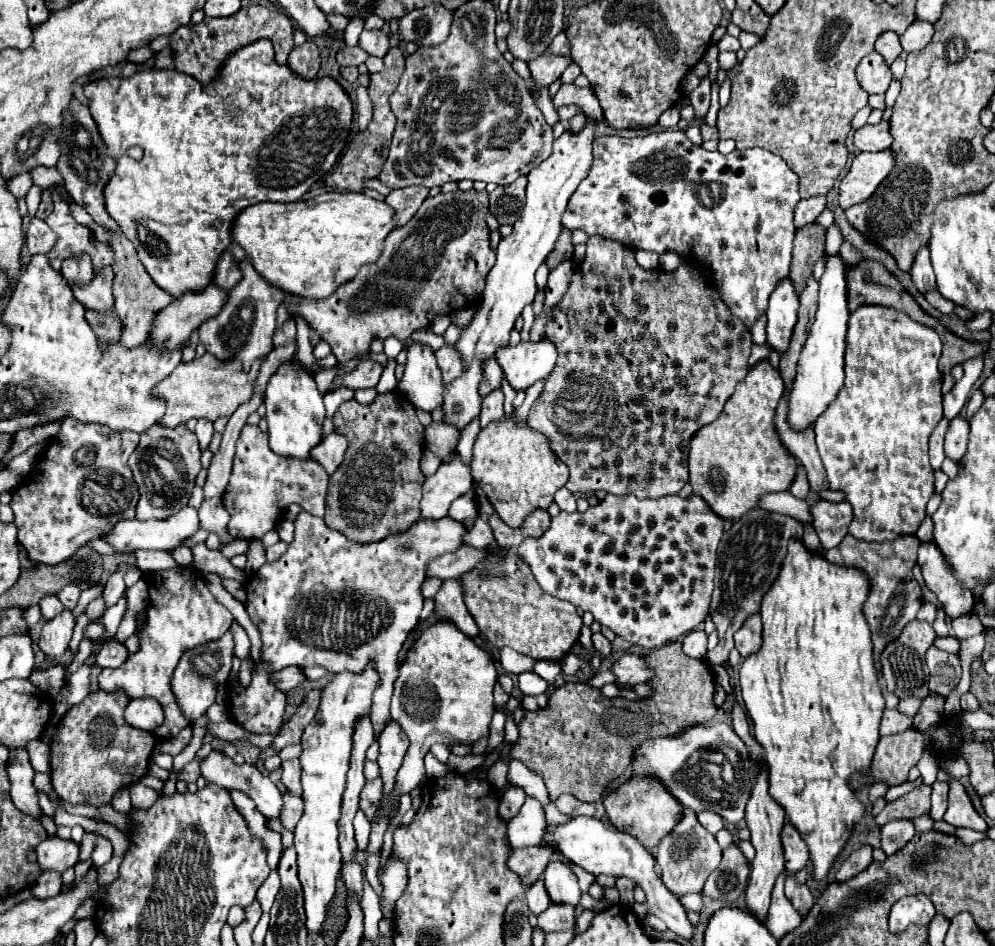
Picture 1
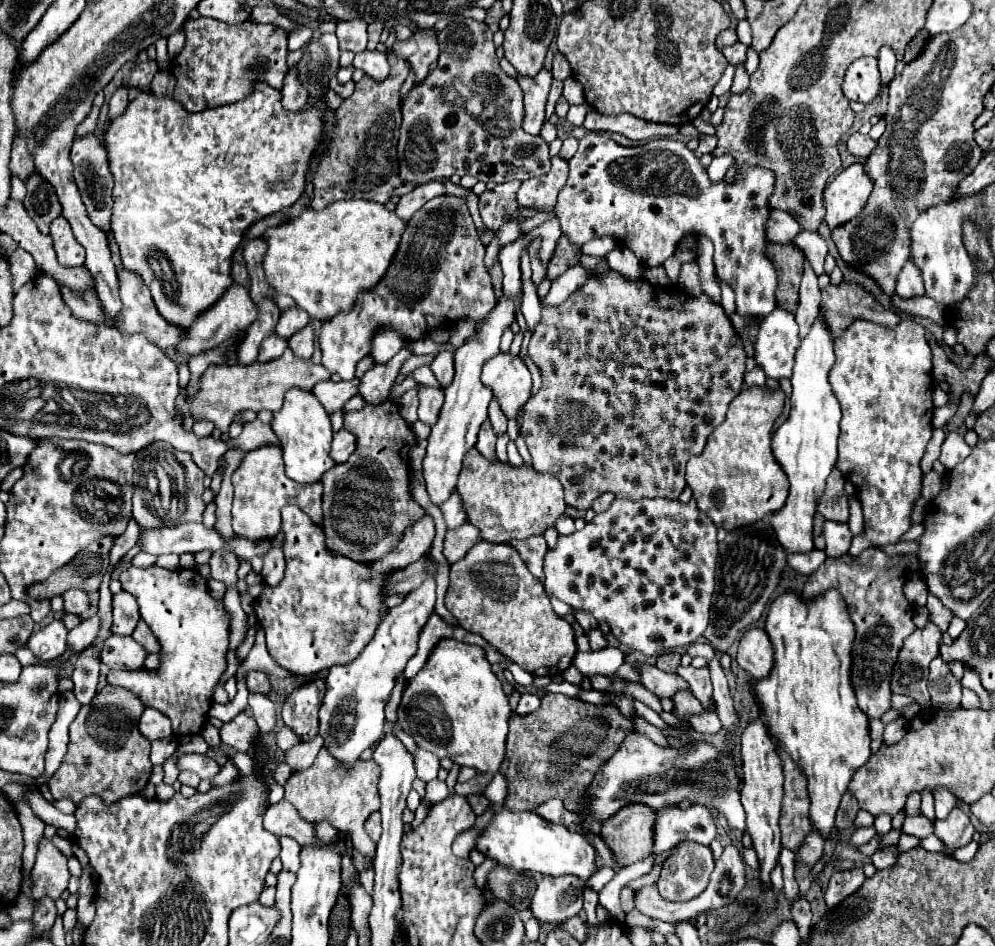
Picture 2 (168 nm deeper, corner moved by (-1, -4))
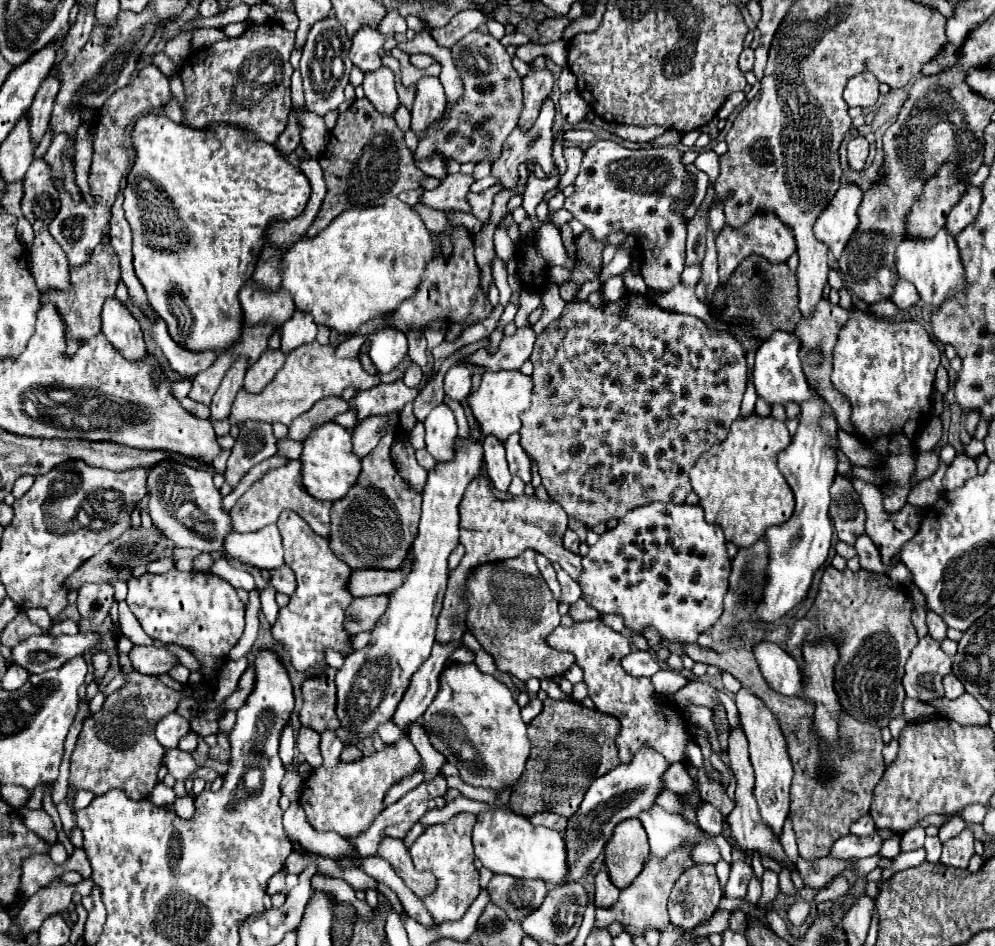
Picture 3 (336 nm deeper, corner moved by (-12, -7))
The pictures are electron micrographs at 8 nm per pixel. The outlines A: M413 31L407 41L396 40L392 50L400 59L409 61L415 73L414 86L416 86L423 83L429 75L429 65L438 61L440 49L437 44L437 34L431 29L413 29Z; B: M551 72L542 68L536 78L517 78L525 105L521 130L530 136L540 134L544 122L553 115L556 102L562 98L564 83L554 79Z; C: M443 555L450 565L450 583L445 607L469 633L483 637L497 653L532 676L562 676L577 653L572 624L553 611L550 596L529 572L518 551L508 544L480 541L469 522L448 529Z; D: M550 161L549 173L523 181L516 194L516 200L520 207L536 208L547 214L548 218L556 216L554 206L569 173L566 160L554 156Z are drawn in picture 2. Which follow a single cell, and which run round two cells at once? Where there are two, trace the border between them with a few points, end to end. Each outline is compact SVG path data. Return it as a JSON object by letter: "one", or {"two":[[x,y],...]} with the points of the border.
{"A":"one","B":{"two":[[553,78],[547,95],[544,121]]},"C":{"two":[[479,541],[474,543],[460,559],[451,564]]},"D":"one"}

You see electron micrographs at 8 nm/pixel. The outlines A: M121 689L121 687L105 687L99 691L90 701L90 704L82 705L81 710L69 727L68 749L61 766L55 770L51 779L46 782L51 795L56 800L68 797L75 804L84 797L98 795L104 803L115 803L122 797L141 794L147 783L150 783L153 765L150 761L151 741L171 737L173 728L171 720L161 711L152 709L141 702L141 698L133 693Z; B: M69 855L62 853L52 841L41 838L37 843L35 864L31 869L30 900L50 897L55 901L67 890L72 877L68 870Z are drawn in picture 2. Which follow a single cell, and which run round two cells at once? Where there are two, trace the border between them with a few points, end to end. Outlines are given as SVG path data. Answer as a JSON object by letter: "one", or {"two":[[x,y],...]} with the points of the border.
{"A":{"two":[[147,706],[139,717],[138,726],[140,732],[149,742]]},"B":"one"}

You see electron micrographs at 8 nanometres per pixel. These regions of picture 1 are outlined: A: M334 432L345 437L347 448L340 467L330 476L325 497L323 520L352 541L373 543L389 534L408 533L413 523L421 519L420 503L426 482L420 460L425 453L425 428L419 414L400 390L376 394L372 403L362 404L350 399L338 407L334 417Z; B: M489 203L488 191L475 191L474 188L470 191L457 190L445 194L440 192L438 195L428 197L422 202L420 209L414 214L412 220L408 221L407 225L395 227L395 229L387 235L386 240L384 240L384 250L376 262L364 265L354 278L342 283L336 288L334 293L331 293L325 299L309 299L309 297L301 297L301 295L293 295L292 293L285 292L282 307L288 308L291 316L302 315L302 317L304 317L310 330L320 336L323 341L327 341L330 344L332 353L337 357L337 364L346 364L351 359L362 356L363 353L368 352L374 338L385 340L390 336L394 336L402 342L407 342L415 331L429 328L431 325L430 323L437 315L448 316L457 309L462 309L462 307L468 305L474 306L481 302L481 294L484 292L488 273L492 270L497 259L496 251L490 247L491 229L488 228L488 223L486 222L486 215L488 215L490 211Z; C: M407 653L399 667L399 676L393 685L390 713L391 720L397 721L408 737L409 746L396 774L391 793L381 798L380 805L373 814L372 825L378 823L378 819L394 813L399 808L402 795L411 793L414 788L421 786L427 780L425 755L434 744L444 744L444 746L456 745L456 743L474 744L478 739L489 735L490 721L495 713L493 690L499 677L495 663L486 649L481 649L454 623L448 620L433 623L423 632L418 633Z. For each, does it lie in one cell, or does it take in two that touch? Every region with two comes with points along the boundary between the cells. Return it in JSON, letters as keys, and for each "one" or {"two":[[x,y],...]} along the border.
{"A":"one","B":"one","C":"one"}

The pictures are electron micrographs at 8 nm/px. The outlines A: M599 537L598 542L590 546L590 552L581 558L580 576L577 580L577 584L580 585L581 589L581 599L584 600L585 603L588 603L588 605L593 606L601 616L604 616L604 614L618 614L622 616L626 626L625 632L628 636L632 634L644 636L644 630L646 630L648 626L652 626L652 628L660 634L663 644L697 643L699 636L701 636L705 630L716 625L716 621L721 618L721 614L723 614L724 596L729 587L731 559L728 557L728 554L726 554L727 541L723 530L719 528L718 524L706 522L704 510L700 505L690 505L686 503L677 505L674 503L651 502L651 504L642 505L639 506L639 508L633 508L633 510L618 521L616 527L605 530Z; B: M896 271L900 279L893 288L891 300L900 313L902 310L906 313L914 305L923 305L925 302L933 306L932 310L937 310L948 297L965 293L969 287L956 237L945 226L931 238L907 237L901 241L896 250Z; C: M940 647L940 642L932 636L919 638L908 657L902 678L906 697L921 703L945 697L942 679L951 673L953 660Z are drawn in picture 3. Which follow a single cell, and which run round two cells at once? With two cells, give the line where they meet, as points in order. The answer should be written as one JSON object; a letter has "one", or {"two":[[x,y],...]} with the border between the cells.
{"A":"one","B":{"two":[[900,279],[905,278],[915,287],[920,303]]},"C":"one"}

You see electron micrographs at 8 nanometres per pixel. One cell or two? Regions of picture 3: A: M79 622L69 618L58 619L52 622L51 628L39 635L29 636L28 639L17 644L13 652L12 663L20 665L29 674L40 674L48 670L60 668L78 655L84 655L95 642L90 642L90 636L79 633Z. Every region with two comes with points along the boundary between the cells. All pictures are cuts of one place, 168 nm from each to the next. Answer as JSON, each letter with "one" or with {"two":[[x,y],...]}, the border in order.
{"A":{"two":[[46,631],[53,635],[60,633],[73,635],[79,633]]}}

